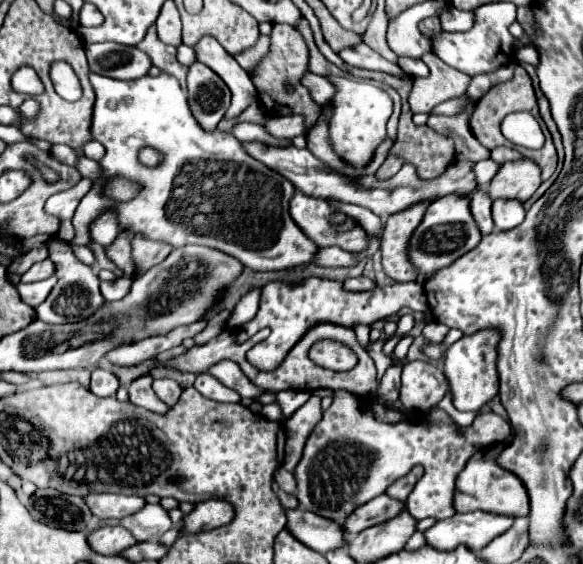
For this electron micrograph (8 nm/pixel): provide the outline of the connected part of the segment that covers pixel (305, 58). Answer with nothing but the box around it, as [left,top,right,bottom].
[249,24,321,126]

